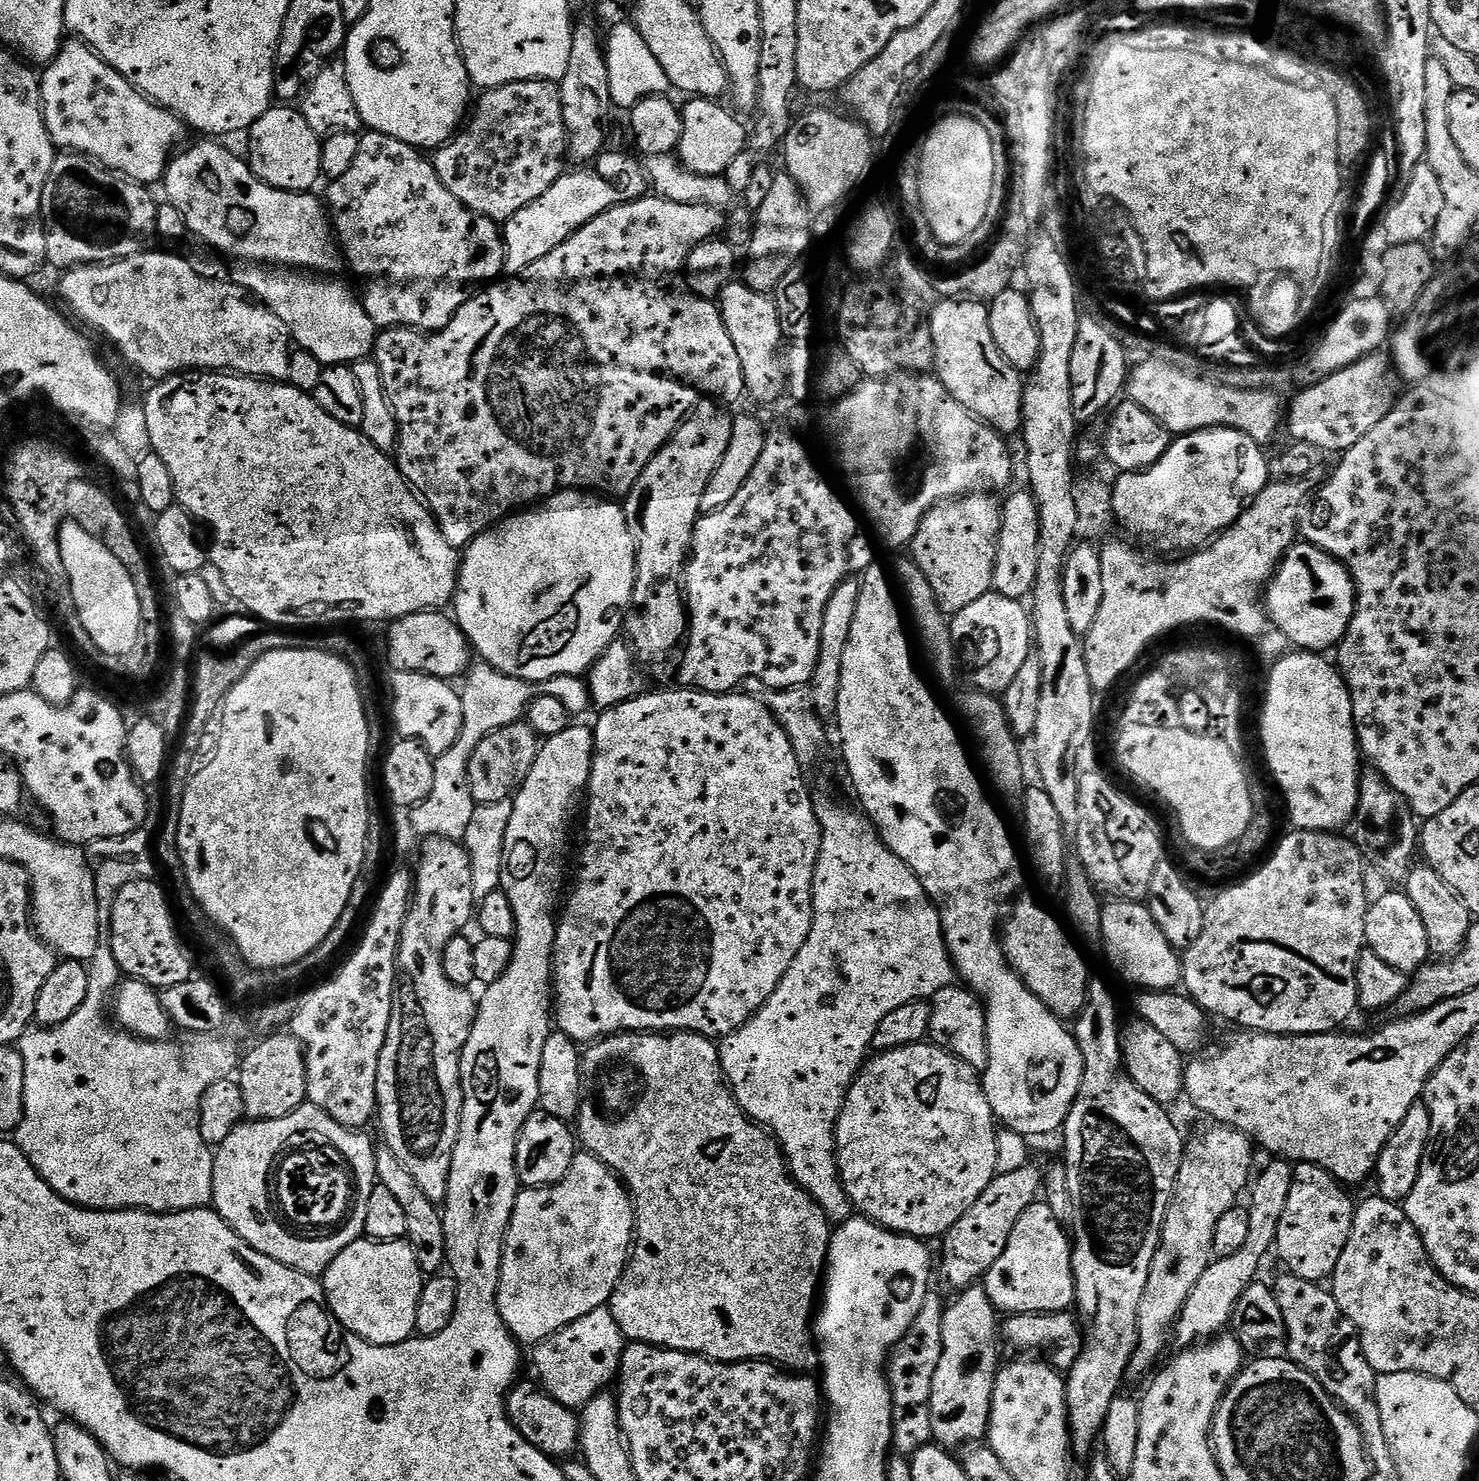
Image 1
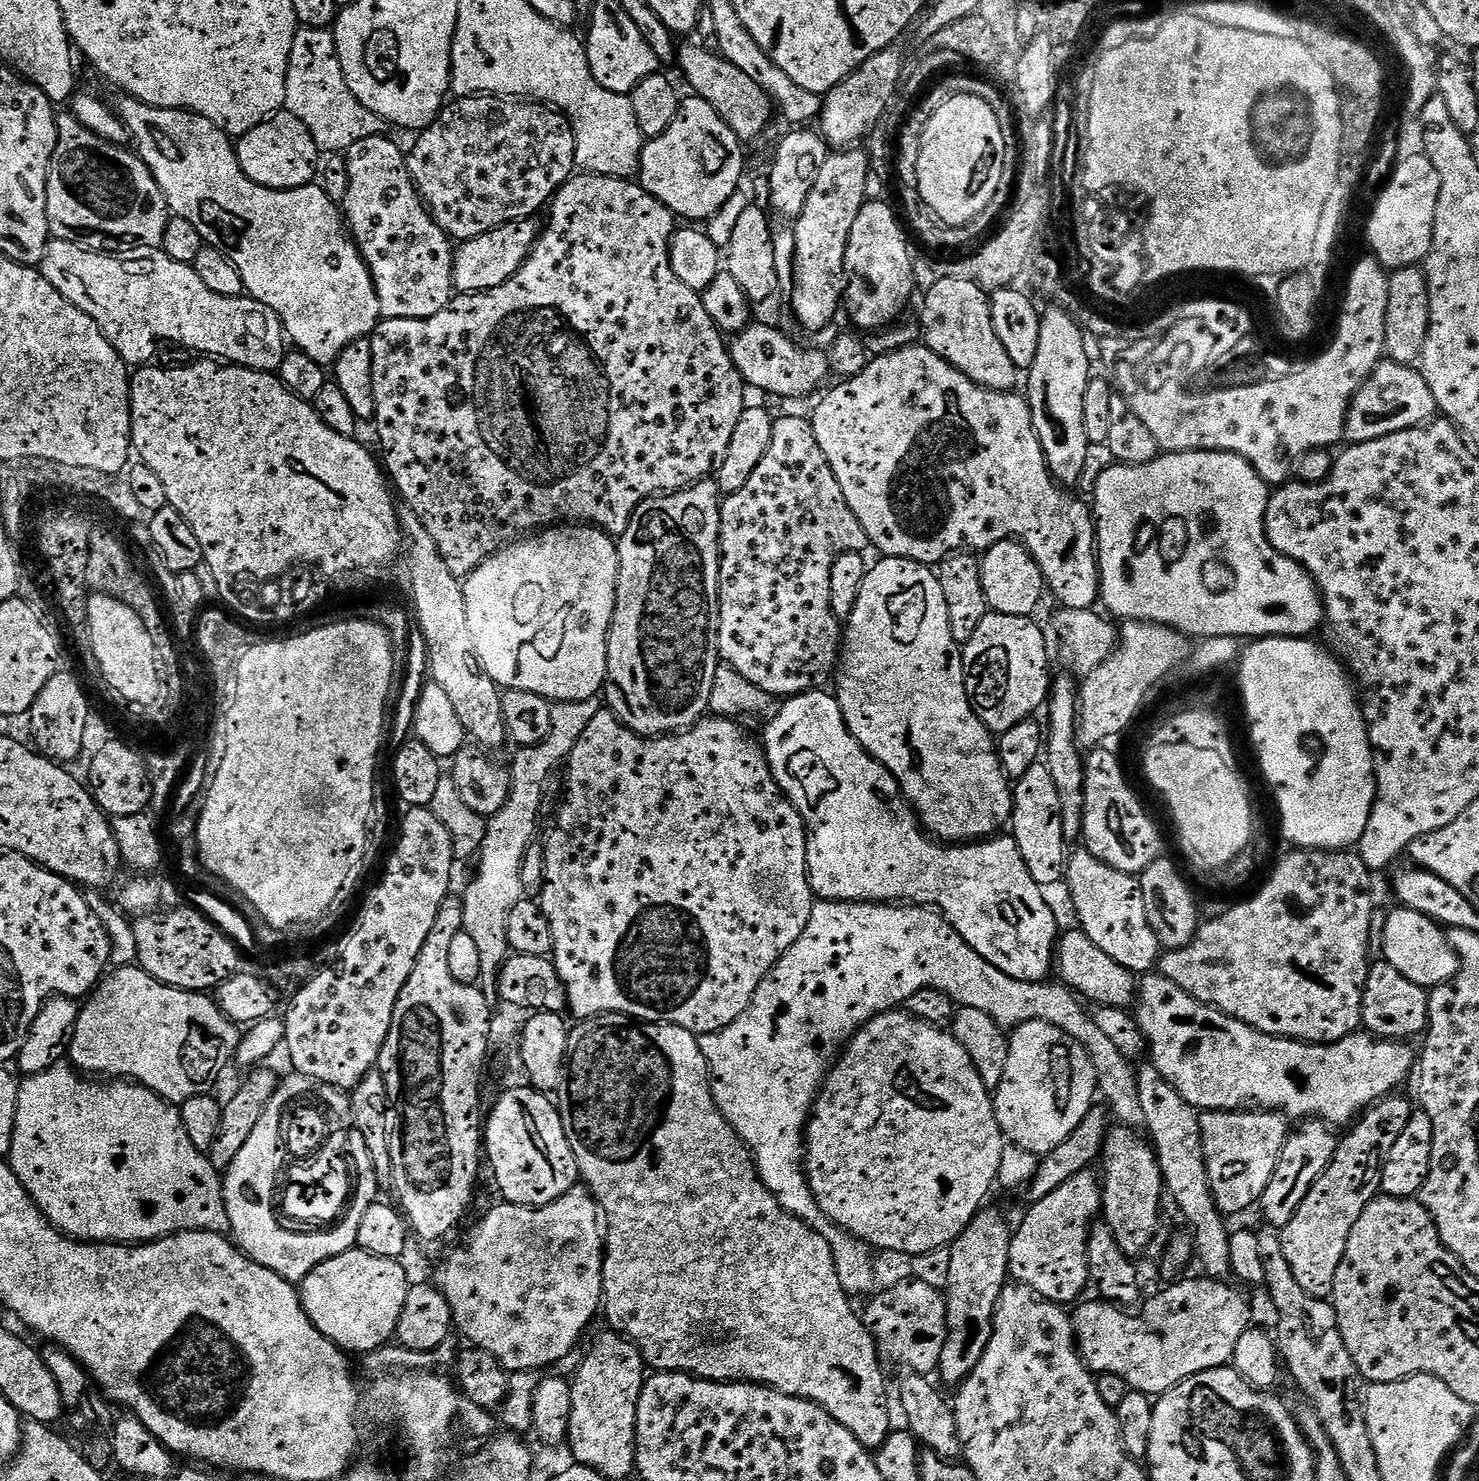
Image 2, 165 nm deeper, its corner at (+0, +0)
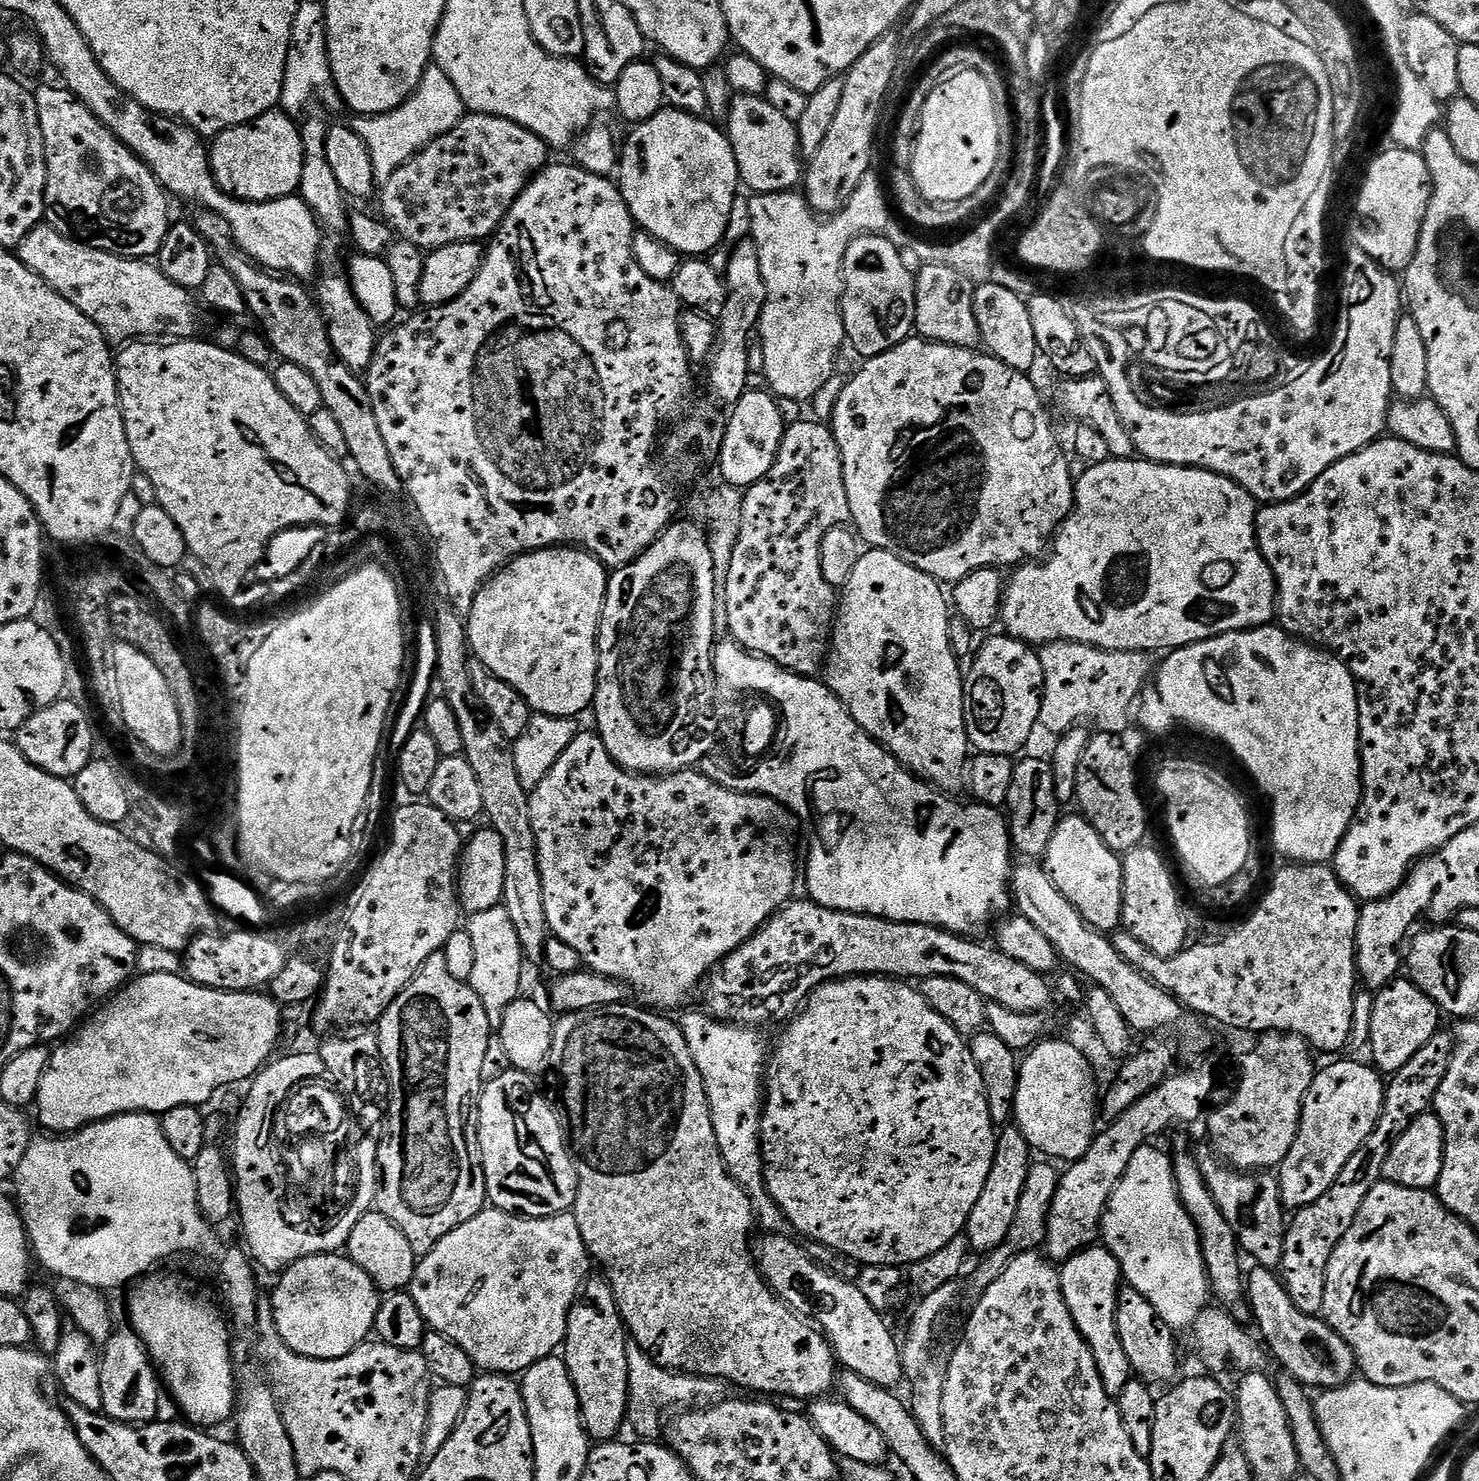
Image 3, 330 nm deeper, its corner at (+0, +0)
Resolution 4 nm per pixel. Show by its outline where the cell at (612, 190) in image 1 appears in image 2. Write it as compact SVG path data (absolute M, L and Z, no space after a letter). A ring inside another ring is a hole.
M515 220L509 224L498 226L493 232L482 234L473 240L463 241L455 249L452 258L452 286L457 293L471 294L494 290L494 286L502 286L514 275L532 252L538 235L537 221Z

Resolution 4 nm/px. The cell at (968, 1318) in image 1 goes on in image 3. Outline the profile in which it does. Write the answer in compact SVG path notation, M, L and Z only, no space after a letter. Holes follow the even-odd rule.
M1015 1126L1001 1127L996 1137L994 1162L990 1162L986 1186L982 1186L982 1194L978 1194L974 1210L970 1210L966 1235L968 1247L973 1253L989 1254L1002 1245L1017 1215L1018 1202L1021 1201L1027 1174L1030 1173L1033 1163L1034 1152L1029 1148L1022 1130Z

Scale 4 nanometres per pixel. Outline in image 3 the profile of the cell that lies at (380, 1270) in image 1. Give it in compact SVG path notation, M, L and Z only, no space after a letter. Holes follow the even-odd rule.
M344 1254L304 1257L279 1273L276 1288L272 1292L274 1318L278 1334L286 1346L308 1359L336 1359L350 1354L352 1350L373 1335L378 1318L378 1306L382 1299L381 1289L353 1260Z

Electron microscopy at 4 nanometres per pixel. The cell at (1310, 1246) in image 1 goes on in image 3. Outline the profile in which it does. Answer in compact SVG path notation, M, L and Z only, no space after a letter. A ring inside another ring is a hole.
M1451 1031L1436 1032L1434 1038L1430 1038L1430 1042L1426 1042L1426 1046L1422 1046L1422 1050L1418 1050L1418 1054L1414 1054L1406 1066L1402 1066L1402 1070L1394 1073L1384 1090L1384 1113L1376 1123L1374 1134L1370 1134L1370 1138L1358 1146L1358 1151L1351 1156L1350 1162L1342 1166L1342 1174L1338 1174L1334 1186L1330 1186L1330 1190L1326 1190L1318 1202L1310 1202L1310 1206L1295 1209L1293 1216L1296 1217L1287 1221L1278 1275L1300 1312L1311 1316L1323 1313L1326 1270L1330 1266L1330 1258L1338 1242L1342 1242L1346 1230L1350 1230L1358 1210L1362 1210L1366 1194L1370 1194L1372 1187L1381 1183L1386 1158L1396 1137L1408 1129L1414 1118L1429 1111L1430 1102L1438 1094L1438 1086L1442 1086L1442 1078L1446 1078L1446 1069L1450 1067L1453 1043Z

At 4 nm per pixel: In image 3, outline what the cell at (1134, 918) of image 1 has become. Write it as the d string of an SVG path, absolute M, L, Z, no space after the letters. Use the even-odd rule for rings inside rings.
M1083 814L1076 816L1061 815L1058 826L1054 830L1054 838L1050 838L1050 846L1042 857L1042 867L1050 874L1054 886L1062 890L1062 898L1070 902L1082 914L1082 918L1092 928L1099 932L1112 934L1121 927L1124 915L1122 906L1124 905L1124 866L1121 857L1110 846L1106 846L1104 839L1094 830L1094 826Z

